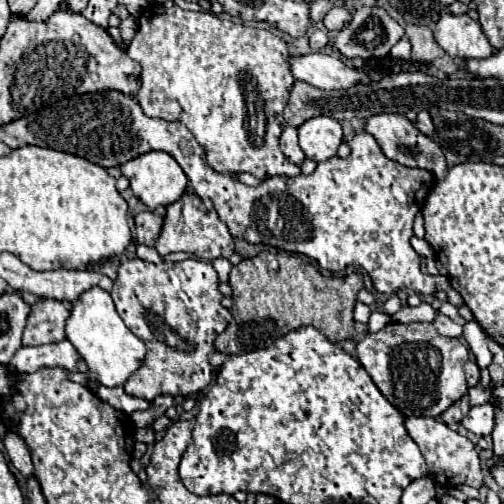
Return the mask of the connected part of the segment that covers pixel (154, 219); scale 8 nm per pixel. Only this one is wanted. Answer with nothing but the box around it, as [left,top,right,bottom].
[134,211,162,247]

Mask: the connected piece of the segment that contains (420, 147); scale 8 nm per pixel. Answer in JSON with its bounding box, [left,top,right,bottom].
[366,113,446,179]

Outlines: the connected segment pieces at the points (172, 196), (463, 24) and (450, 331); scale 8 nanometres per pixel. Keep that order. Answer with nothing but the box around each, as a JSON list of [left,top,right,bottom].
[[120,151,188,209],[434,11,494,59],[432,313,462,337]]

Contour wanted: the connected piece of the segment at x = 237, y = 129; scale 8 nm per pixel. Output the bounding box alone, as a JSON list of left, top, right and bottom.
[128,5,302,177]

